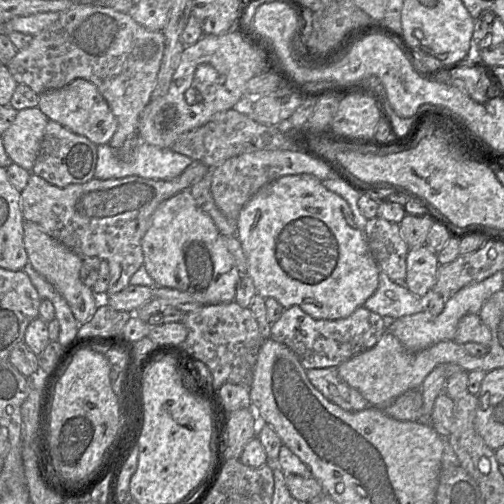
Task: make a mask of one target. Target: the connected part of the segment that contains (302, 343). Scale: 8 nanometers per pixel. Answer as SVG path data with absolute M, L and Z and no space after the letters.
M298 305L286 308L281 317L271 324L271 338L286 345L298 357L305 370L337 367L371 347L385 333L384 319L361 306L350 316L336 320L315 319Z

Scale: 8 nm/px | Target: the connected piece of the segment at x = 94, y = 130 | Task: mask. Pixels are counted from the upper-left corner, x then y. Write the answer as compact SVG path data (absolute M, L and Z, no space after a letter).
M77 78L62 88L38 95L37 108L49 119L88 138L95 145L108 144L117 129L117 120L97 87Z

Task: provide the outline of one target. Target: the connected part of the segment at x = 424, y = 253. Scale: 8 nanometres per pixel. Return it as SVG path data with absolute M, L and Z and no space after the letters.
M426 244L410 248L406 257L406 287L420 298L428 298L438 277L437 253Z

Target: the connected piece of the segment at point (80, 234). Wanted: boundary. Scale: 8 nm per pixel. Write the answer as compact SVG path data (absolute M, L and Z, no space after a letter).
M197 160L173 180L153 180L139 176L100 180L92 178L83 184L54 186L30 173L26 187L20 192L24 220L35 223L41 231L82 257L94 256L109 265L109 297L130 285L131 276L143 264L142 238L151 217L164 200L188 190L208 172Z

